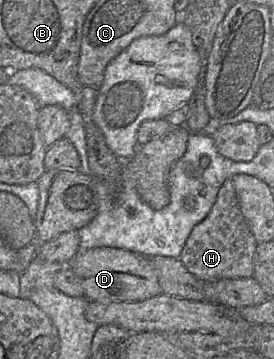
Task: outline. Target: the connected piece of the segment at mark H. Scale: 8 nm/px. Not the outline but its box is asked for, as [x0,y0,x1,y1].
[180,179,257,281]

